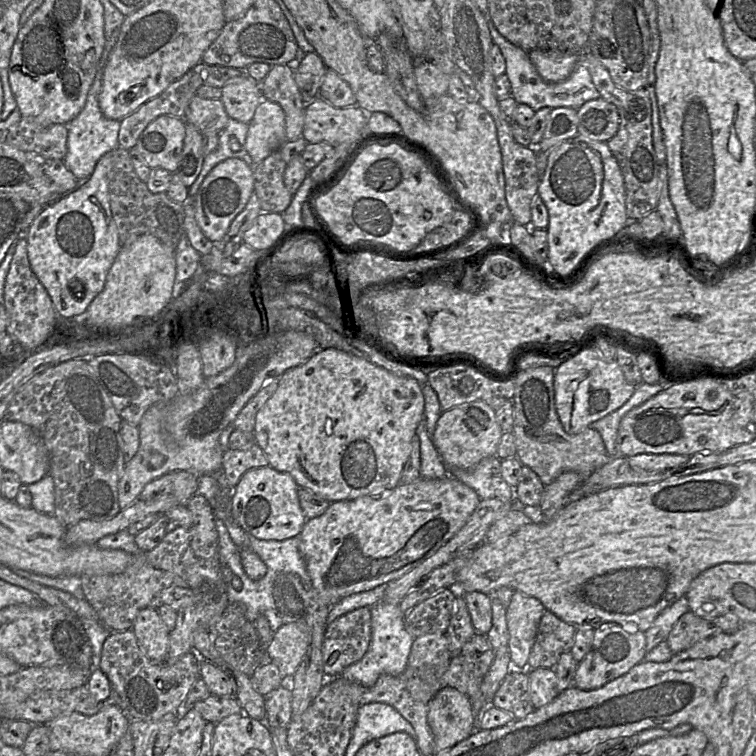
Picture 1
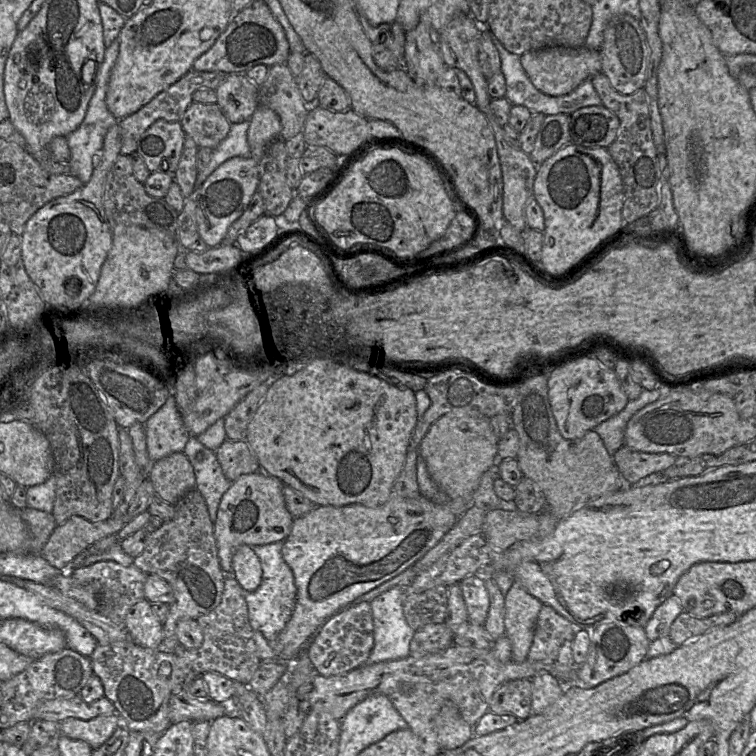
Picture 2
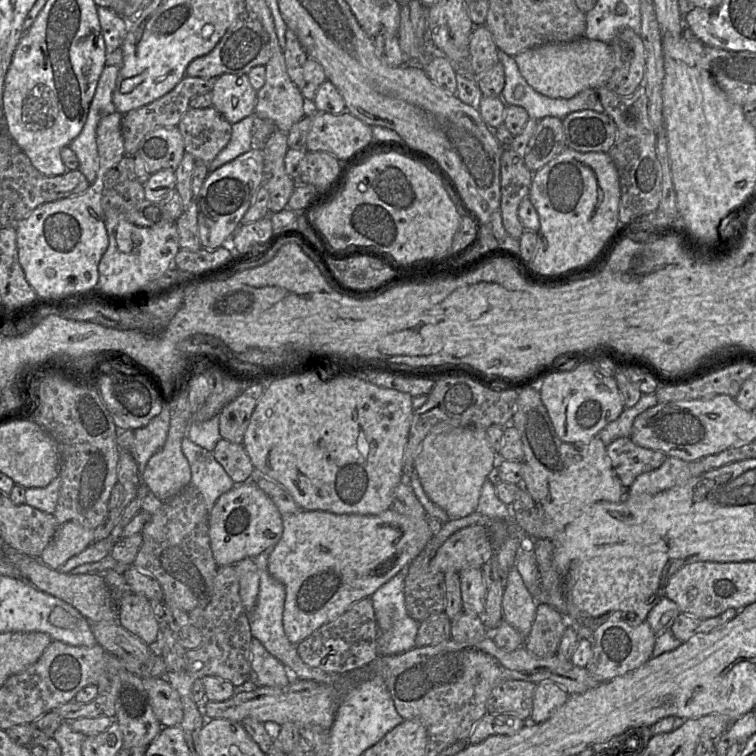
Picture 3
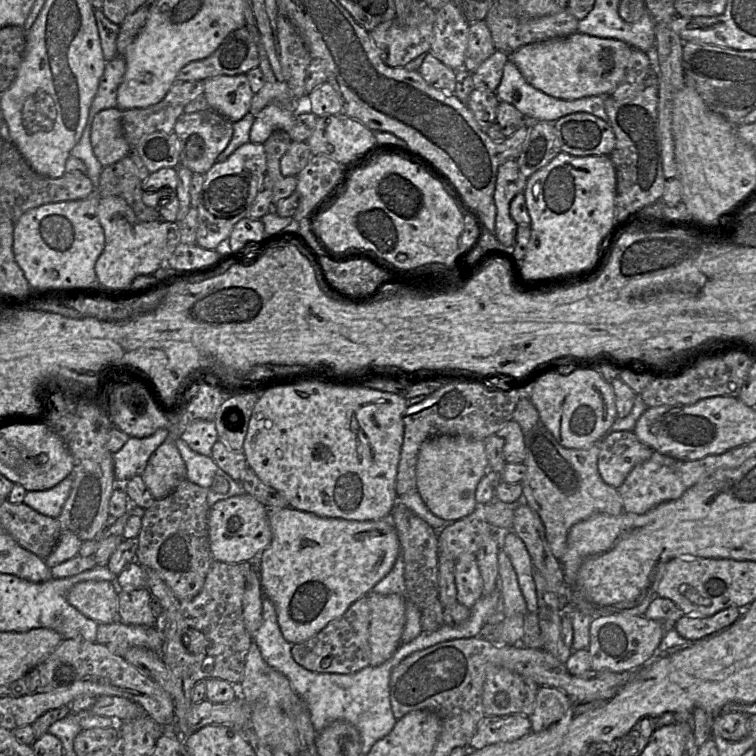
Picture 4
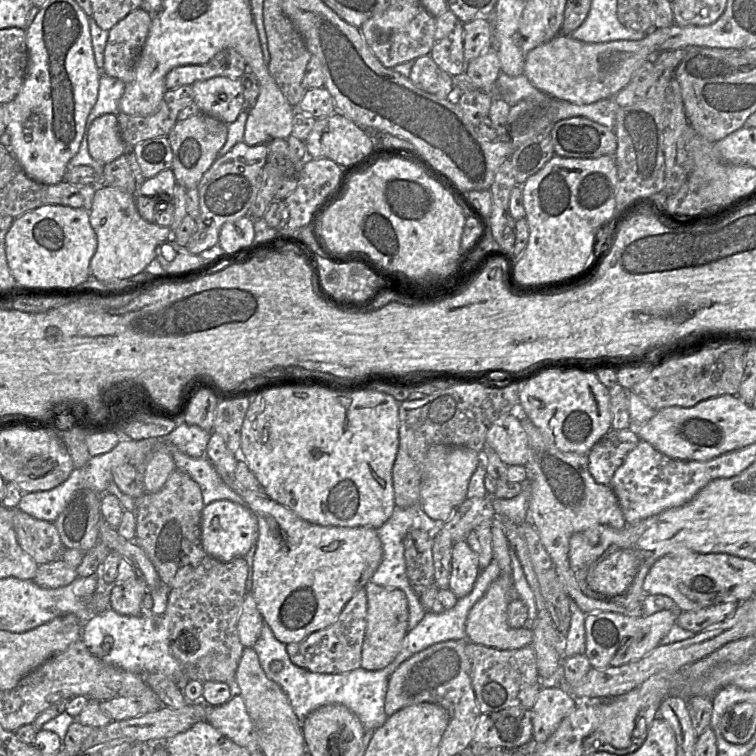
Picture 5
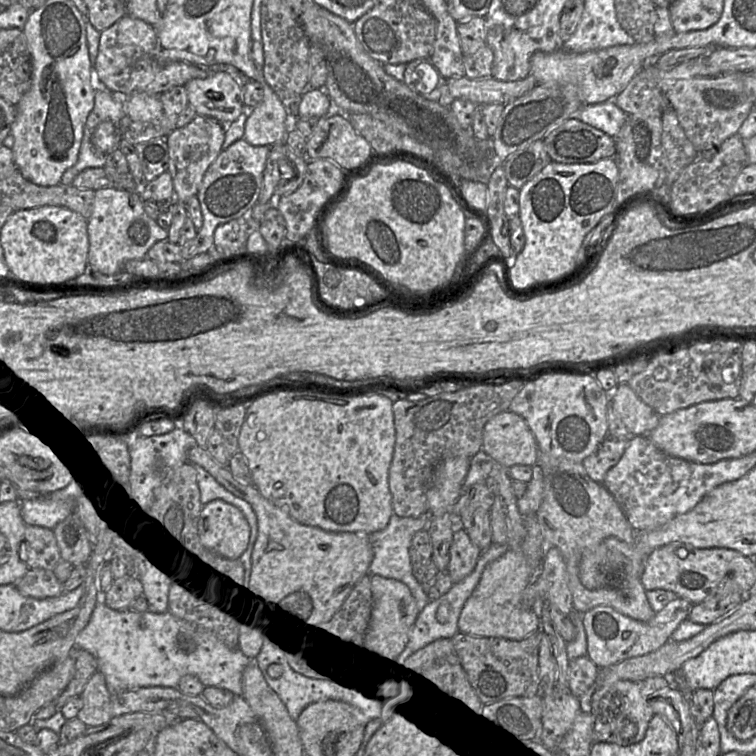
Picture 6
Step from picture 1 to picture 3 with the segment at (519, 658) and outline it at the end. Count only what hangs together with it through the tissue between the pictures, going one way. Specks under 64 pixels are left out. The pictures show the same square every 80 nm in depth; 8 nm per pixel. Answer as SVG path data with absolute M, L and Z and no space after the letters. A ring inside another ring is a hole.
M515 566L507 572L501 605L503 621L513 626L525 641L531 631L538 602L527 590Z

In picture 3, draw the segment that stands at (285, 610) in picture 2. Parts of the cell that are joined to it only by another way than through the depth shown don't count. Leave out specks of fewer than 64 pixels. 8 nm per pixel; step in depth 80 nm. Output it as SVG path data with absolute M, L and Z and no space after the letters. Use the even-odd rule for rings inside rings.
M267 548L258 556L253 558L255 561L259 576L260 586L257 602L254 608L249 612L250 630L253 638L259 640L267 651L277 658L285 668L290 668L293 672L294 679L314 680L321 683L332 683L339 677L347 675L335 675L331 672L325 672L319 668L314 668L307 665L300 658L296 645L291 643L287 638L283 627L283 611L285 603L285 587L284 585L273 578L268 570L268 557L272 548Z

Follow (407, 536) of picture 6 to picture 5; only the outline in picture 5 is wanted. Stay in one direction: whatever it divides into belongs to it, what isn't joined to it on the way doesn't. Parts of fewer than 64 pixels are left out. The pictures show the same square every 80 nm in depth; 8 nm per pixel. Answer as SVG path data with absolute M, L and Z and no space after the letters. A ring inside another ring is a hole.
M421 503L410 507L400 508L395 506L390 518L377 529L377 534L382 543L383 555L378 568L371 577L371 581L384 587L396 587L404 591L408 601L408 630L414 628L424 616L426 610L420 602L419 596L412 589L406 573L406 561L404 555L404 537L412 529L421 529L434 532L440 524L430 518L422 508Z

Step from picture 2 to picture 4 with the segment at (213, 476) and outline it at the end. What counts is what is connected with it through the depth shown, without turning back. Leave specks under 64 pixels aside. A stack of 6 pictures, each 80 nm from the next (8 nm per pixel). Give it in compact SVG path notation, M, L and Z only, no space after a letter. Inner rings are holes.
M177 439L176 446L186 466L186 477L207 492L207 505L211 508L216 502L244 493L240 483L233 480L220 469L210 456L205 456L193 451L182 439Z

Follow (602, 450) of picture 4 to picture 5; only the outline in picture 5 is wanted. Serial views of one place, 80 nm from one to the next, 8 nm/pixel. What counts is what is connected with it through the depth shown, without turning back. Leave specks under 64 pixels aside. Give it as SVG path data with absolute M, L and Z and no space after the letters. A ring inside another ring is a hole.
M611 429L588 451L588 470L595 482L610 485L616 469L640 441L633 430Z

